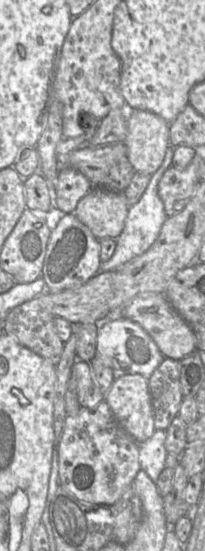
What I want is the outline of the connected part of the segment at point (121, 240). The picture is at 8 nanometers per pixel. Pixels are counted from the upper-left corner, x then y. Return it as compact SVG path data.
M169 146L159 169L151 175L149 184L140 200L128 208L125 225L120 236L116 239L116 249L113 256L106 262L101 262L100 272L114 271L133 258L145 253L159 236L163 223L168 217L164 204L158 194L158 184L163 174L172 166L174 147Z

